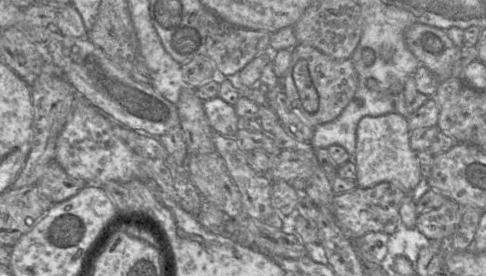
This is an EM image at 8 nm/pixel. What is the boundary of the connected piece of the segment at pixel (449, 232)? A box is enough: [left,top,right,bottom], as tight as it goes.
[416,199,462,240]

